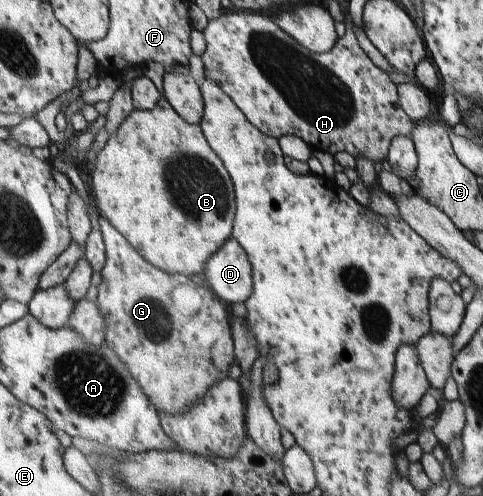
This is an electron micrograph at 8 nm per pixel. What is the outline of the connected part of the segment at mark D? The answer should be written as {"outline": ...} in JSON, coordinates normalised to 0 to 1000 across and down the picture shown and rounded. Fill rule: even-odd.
{"outline":[[[482,476],[429,528],[422,554],[435,581],[470,619],[509,611],[524,597],[524,540],[509,502]]]}

